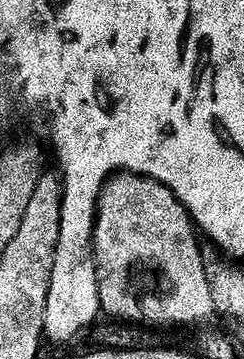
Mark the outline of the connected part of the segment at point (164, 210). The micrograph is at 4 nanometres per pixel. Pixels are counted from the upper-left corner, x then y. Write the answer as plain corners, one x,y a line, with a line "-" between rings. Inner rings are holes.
119,173
111,175
102,186
98,213
94,216
94,261
98,273
101,314
114,321
154,327
198,327
215,318
211,290
202,257
203,244
186,206
160,181
143,175
-
138,267
151,267
163,279
162,291
154,291
141,299
134,292
134,274

